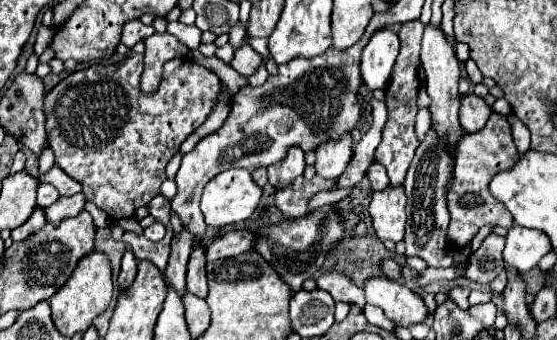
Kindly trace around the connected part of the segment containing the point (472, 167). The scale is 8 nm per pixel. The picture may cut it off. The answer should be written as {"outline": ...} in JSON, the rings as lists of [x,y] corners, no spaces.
{"outline":[[[491,113],[487,125],[481,131],[471,135],[467,133],[461,139],[461,145],[457,145],[457,153],[455,153],[455,181],[453,181],[453,189],[447,195],[449,213],[451,213],[449,241],[453,241],[455,247],[465,247],[483,225],[489,223],[501,227],[513,225],[511,213],[505,209],[505,205],[501,205],[501,201],[497,201],[491,195],[489,183],[499,171],[511,169],[517,161],[519,161],[519,153],[513,143],[511,125],[505,115]]]}

